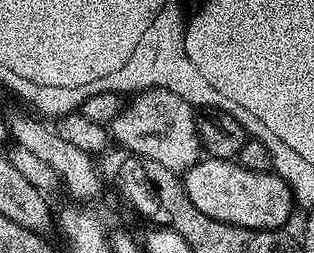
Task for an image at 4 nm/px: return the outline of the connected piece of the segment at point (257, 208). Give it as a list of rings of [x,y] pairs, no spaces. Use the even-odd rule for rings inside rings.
[[[201,157],[200,161],[192,165],[189,170],[183,171],[186,196],[190,196],[190,204],[202,212],[202,216],[210,216],[210,220],[223,222],[225,226],[240,226],[244,230],[279,231],[279,226],[288,222],[288,217],[294,211],[294,199],[288,185],[281,180],[279,174],[268,170],[251,170],[246,168],[239,160],[226,158]]]

